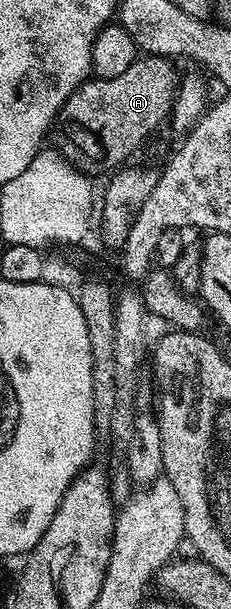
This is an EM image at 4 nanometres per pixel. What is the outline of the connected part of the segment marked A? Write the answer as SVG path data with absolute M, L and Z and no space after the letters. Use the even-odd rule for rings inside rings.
M143 55L134 60L124 74L116 74L111 80L87 79L66 100L66 107L58 112L57 121L52 129L53 147L75 165L83 174L92 172L113 173L127 163L126 160L158 127L167 123L174 111L174 97L178 94L179 73L174 73L173 59L165 56Z

